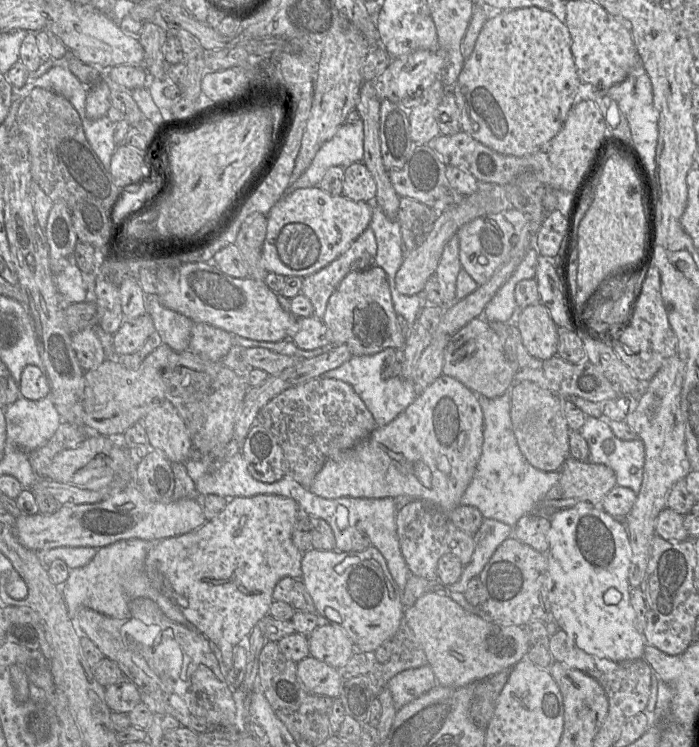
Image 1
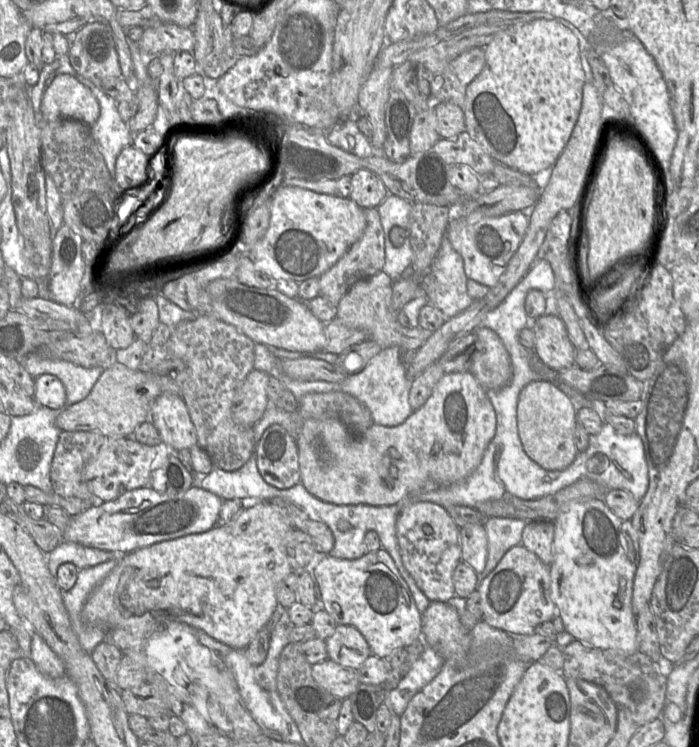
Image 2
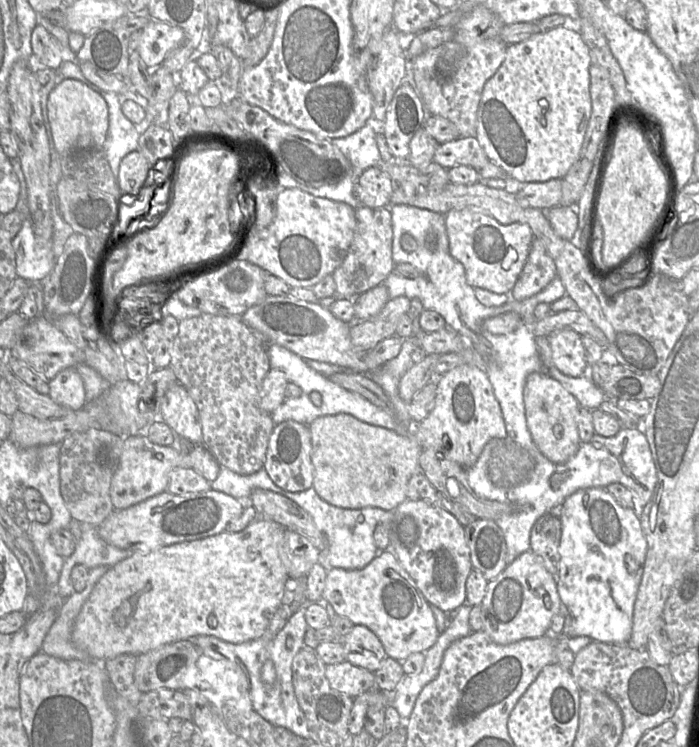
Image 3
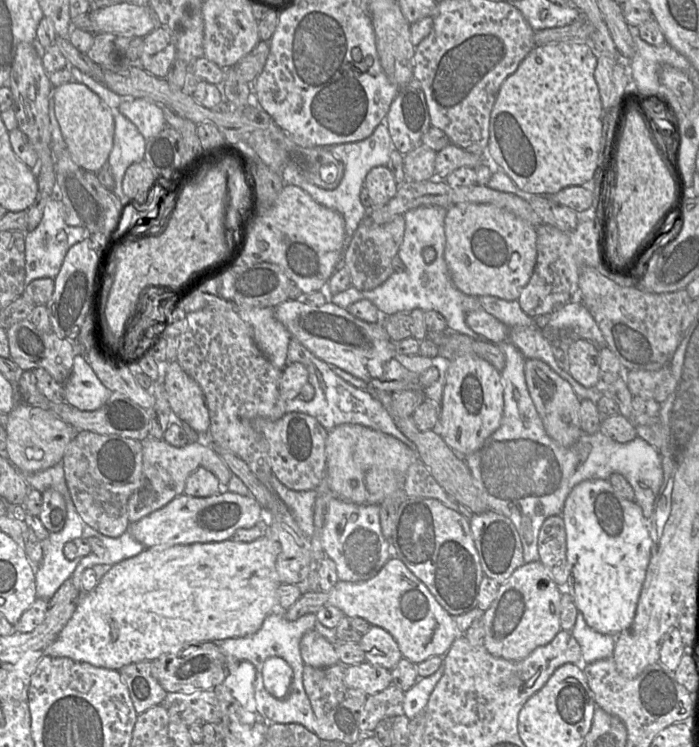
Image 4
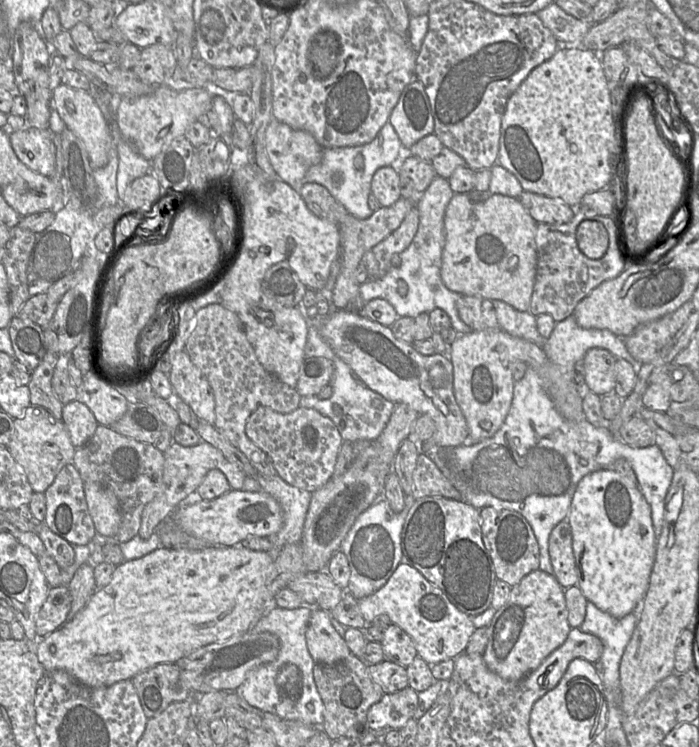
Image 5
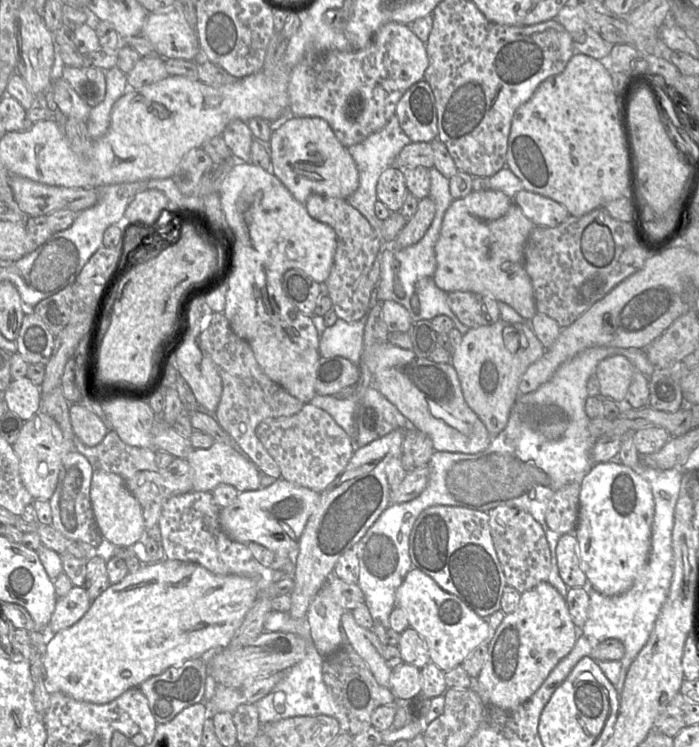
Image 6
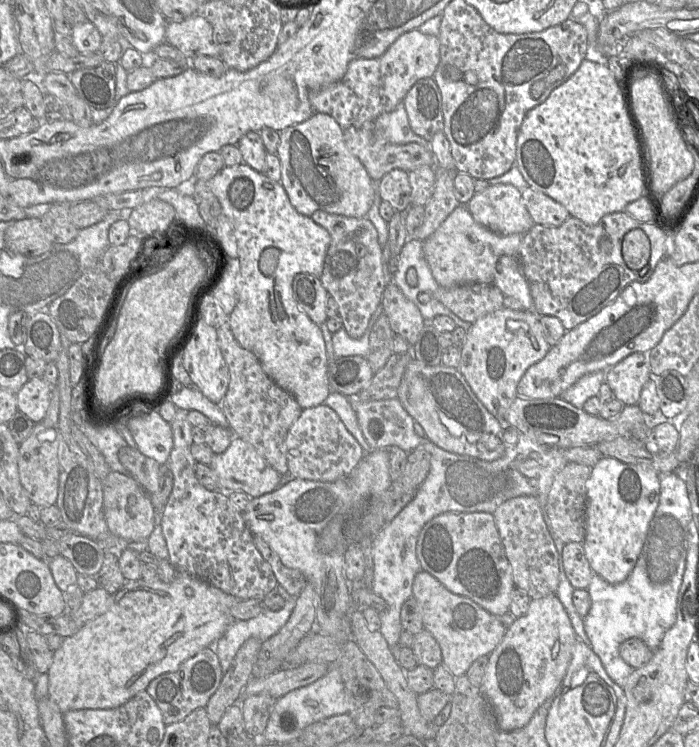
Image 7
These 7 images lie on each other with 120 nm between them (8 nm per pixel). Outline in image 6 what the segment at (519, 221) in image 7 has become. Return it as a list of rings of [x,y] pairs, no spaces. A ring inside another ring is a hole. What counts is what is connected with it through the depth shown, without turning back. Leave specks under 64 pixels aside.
[[[488,189],[485,191],[473,191],[473,194],[465,199],[468,212],[482,221],[492,221],[504,216],[513,199],[499,190]]]

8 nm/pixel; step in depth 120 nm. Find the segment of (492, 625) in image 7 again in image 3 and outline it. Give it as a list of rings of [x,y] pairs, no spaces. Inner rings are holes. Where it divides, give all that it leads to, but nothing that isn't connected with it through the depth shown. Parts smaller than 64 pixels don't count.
[[[380,551],[362,569],[328,570],[321,599],[329,603],[338,616],[349,619],[354,625],[369,628],[381,641],[386,656],[399,662],[412,653],[427,651],[440,634],[430,603],[395,554],[388,551]]]

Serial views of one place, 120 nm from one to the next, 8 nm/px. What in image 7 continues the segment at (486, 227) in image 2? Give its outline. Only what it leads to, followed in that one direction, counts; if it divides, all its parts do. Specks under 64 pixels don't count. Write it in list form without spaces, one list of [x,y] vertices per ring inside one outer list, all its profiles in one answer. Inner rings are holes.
[[[459,204],[454,209],[454,211],[444,220],[444,222],[438,227],[438,229],[426,240],[424,240],[423,253],[431,269],[432,275],[435,278],[436,282],[439,284],[439,286],[445,288],[445,287],[451,287],[451,286],[467,284],[467,283],[492,284],[498,287],[500,291],[504,294],[504,296],[512,296],[516,298],[518,301],[520,301],[522,305],[522,309],[534,310],[534,303],[533,303],[533,298],[531,296],[529,283],[521,271],[521,266],[519,262],[519,247],[520,247],[523,235],[524,234],[500,235],[500,234],[494,233],[488,228],[475,222],[472,215],[468,211],[467,206],[465,206],[464,204]]]

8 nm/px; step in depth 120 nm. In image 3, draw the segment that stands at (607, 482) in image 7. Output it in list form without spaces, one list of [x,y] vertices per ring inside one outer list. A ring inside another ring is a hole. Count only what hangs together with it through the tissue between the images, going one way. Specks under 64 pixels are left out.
[[[594,487],[566,498],[558,518],[561,538],[556,584],[562,610],[571,617],[570,636],[627,644],[647,554],[639,516],[633,509],[621,506],[606,488]]]

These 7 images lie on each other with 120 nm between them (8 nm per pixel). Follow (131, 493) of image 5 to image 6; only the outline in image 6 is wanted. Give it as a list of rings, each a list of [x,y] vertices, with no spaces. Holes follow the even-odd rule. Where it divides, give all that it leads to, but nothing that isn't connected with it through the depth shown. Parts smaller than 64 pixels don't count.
[[[114,430],[107,431],[103,440],[96,446],[96,449],[97,449],[97,465],[96,465],[95,469],[101,469],[103,471],[115,473],[124,480],[126,487],[132,493],[132,495],[137,499],[137,501],[140,503],[140,505],[142,507],[147,537],[153,538],[157,542],[157,546],[159,544],[162,544],[162,536],[161,536],[160,528],[158,526],[158,520],[159,520],[163,505],[169,498],[171,498],[173,496],[193,491],[194,472],[193,472],[193,469],[190,466],[189,462],[185,458],[175,457],[173,459],[173,461],[166,468],[161,469],[156,465],[156,462],[155,462],[155,456],[156,456],[155,450],[160,450],[160,449],[150,449],[150,448],[141,448],[141,447],[130,446],[130,445],[126,444],[125,442],[123,442],[123,440],[118,436],[118,434]]]

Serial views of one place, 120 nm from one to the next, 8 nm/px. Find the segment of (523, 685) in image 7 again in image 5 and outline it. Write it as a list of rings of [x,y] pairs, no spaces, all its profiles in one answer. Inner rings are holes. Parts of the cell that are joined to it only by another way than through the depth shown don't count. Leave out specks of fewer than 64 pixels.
[[[534,570],[511,587],[507,601],[496,610],[486,628],[485,664],[501,678],[518,681],[565,642],[571,627],[567,620],[564,589],[553,575]]]

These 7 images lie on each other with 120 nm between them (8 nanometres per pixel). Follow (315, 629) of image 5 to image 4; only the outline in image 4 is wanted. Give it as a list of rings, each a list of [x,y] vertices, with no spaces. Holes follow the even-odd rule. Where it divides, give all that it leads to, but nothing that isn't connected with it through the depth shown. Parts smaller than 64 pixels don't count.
[[[315,629],[309,630],[302,637],[300,653],[304,664],[315,668],[330,667],[339,663],[334,644]]]

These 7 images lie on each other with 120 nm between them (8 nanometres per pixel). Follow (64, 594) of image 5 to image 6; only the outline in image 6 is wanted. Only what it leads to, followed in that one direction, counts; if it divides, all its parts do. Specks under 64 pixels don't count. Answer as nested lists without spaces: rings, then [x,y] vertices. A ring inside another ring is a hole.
[[[73,585],[65,596],[58,597],[47,626],[48,634],[55,634],[74,625],[88,611],[91,603],[85,587]]]

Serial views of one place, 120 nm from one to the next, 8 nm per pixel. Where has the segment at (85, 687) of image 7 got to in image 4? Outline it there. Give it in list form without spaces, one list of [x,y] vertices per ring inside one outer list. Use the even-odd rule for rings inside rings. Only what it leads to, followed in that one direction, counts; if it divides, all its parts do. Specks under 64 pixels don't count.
[[[271,532],[252,542],[238,542],[228,539],[220,542],[179,544],[164,548],[146,548],[138,555],[112,565],[95,588],[81,595],[75,612],[63,627],[56,640],[47,647],[45,655],[66,657],[77,662],[91,664],[95,667],[119,670],[121,667],[130,663],[153,661],[161,655],[171,652],[189,642],[222,641],[228,638],[240,638],[252,635],[261,628],[265,618],[278,609],[277,590],[280,583],[276,572],[276,560],[279,552],[279,543],[275,540]]]

